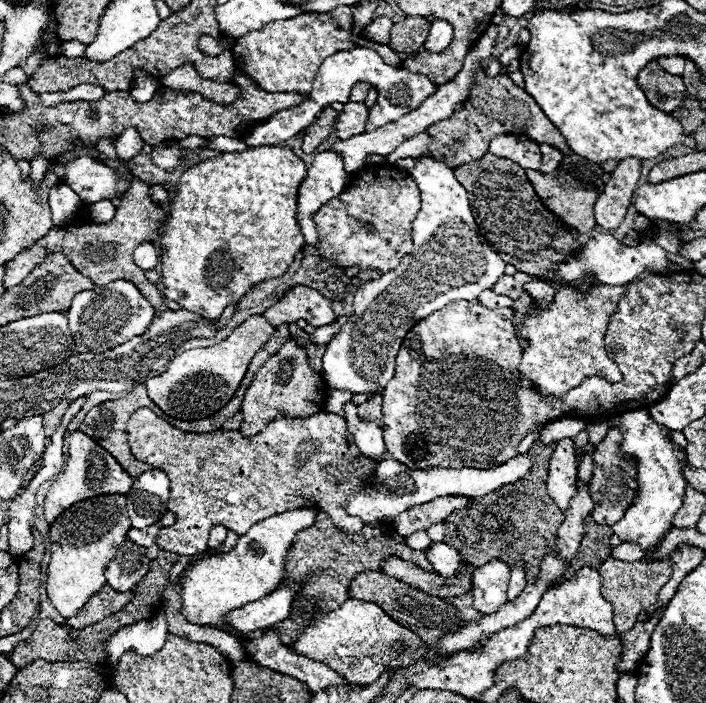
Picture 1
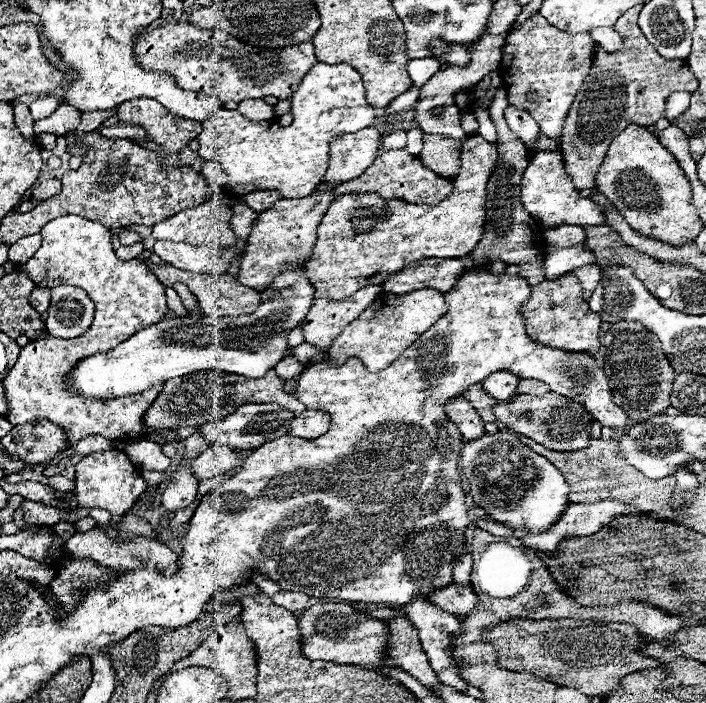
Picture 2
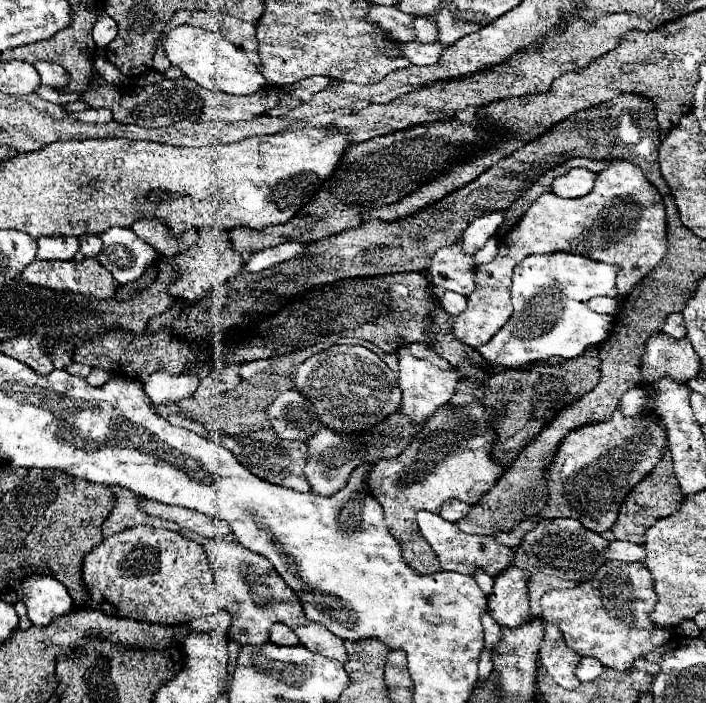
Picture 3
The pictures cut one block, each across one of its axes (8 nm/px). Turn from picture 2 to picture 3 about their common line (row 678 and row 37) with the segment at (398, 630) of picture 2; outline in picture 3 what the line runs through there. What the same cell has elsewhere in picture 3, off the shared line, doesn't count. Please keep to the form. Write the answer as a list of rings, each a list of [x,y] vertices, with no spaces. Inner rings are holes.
[[[426,16],[416,18],[414,30],[416,30],[416,40],[420,40],[420,42],[436,42],[438,40],[438,28],[432,18],[426,18]]]

